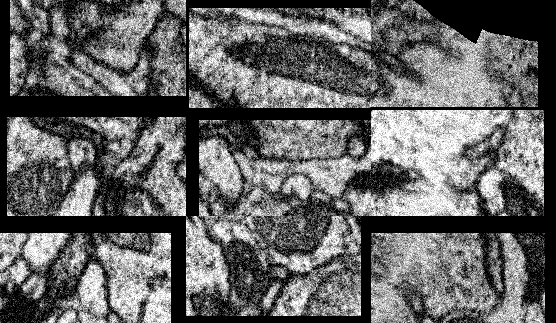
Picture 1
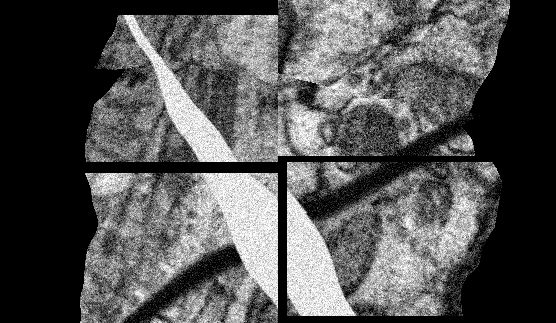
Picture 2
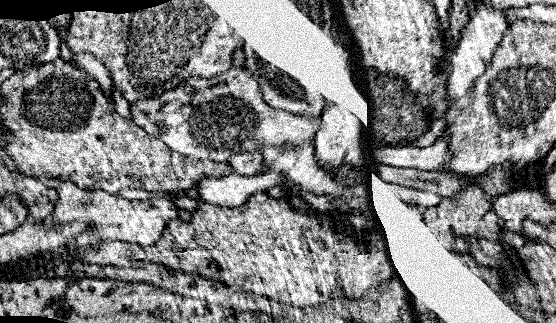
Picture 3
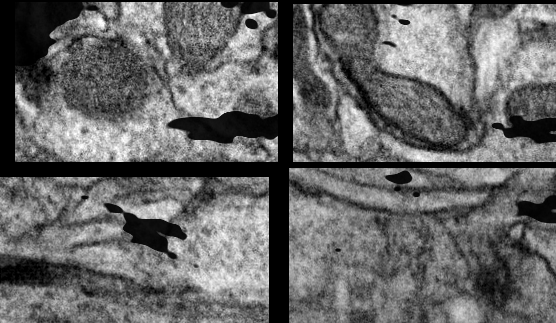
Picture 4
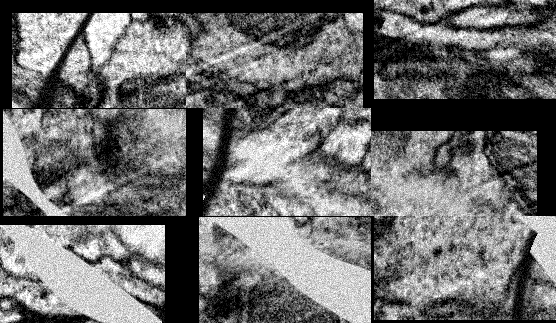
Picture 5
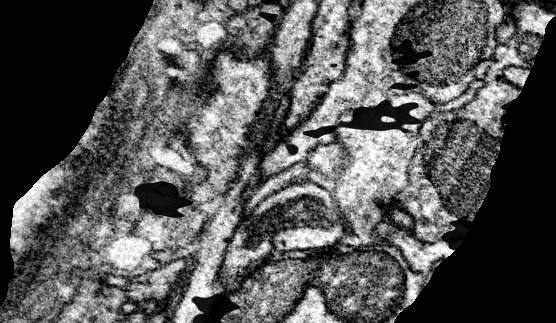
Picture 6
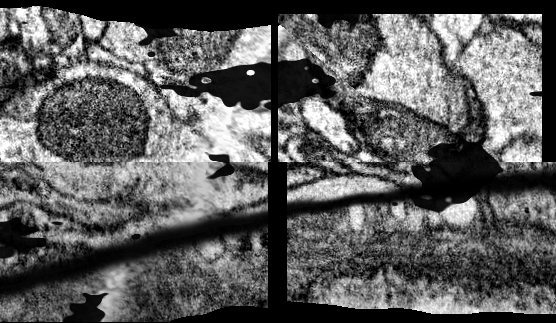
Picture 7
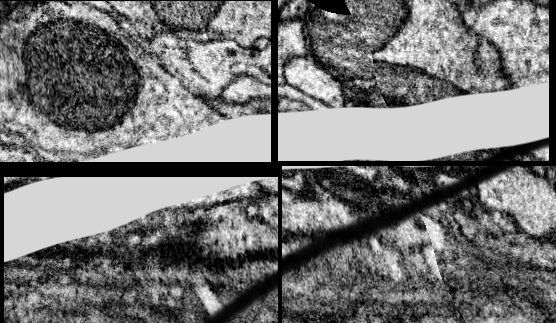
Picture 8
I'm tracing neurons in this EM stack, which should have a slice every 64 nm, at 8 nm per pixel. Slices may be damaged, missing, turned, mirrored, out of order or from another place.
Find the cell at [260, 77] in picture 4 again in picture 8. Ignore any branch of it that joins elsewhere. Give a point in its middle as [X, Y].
[206, 67]

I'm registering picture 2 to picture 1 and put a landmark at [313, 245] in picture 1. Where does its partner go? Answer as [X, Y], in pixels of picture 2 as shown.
[393, 120]

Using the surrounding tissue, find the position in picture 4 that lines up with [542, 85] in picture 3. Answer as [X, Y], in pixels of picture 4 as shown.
[555, 105]

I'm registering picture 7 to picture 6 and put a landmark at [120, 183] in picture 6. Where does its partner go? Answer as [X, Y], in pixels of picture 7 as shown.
[400, 258]

